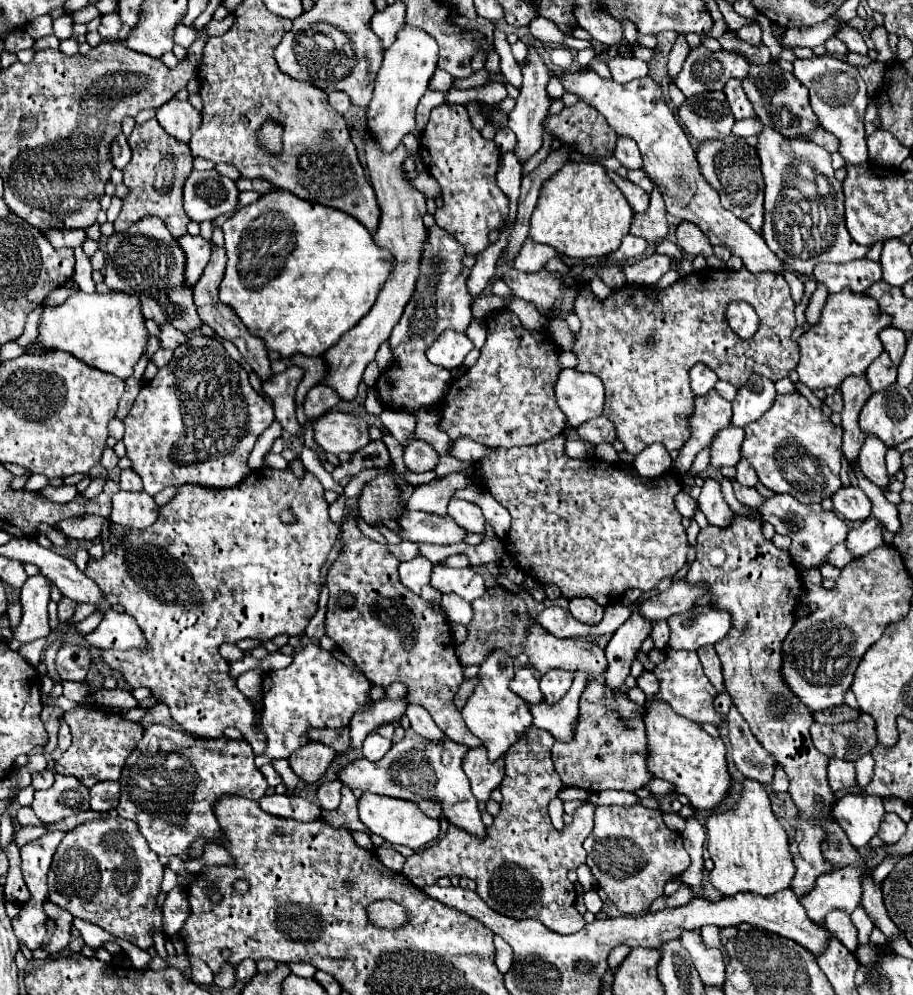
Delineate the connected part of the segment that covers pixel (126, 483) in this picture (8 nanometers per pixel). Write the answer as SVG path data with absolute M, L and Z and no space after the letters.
M133 469L121 471L121 483L119 485L121 485L121 489L127 489L127 491L143 491L141 477Z

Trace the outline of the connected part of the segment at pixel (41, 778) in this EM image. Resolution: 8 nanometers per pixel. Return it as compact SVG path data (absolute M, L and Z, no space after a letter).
M49 769L41 771L41 773L33 773L33 787L35 789L47 789L53 785L53 773Z

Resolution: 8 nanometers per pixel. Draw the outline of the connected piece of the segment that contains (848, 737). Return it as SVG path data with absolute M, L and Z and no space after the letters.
M861 713L857 721L841 725L811 725L811 739L819 753L843 761L857 761L877 745L875 721Z

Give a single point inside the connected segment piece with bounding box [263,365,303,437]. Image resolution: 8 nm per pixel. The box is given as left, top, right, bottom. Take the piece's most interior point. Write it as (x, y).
(281, 388)

